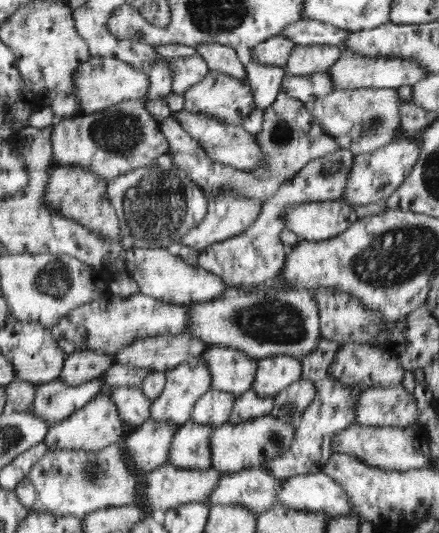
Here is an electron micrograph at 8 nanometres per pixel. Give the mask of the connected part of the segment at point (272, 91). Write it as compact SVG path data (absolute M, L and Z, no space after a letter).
M250 50L249 59L245 62L245 70L247 71L247 82L250 85L251 92L253 92L253 100L255 100L255 106L262 112L265 108L269 108L269 105L273 104L276 100L279 90L282 88L281 83L283 77L287 74L284 67L269 66L269 64L259 64L259 62L250 62Z

